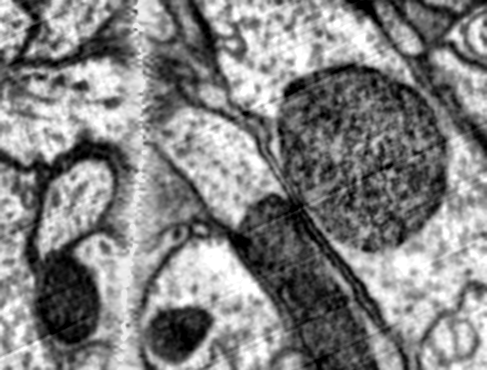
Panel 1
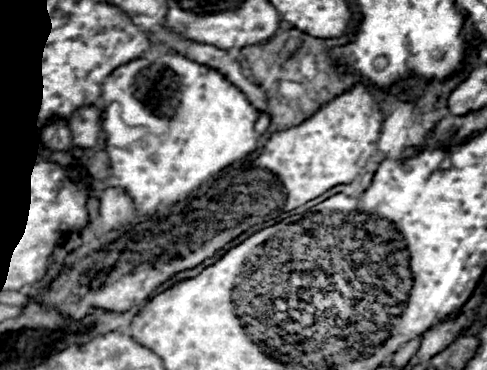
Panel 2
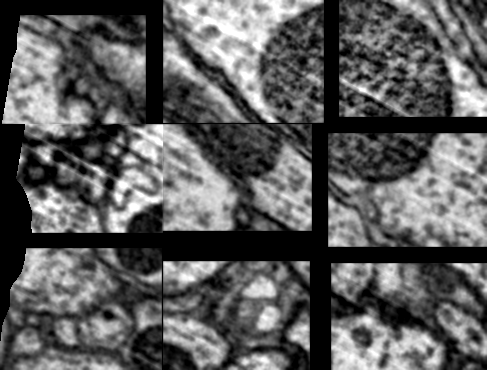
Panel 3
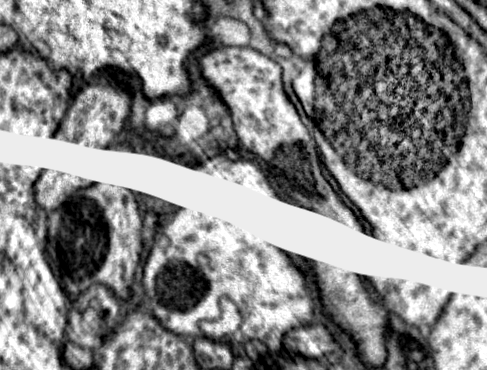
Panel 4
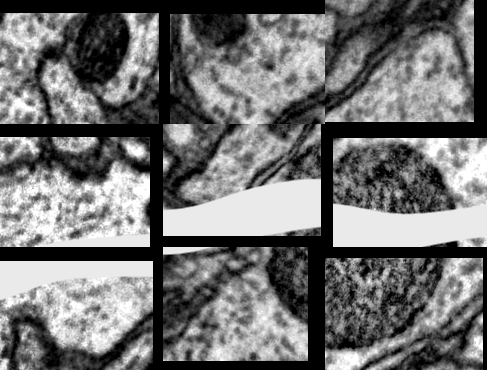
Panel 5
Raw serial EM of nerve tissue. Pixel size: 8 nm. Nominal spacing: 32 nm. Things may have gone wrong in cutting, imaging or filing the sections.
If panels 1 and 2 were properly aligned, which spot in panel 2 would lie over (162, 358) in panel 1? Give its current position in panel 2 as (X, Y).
(135, 76)

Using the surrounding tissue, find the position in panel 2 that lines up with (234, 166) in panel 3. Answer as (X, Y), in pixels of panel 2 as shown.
(244, 173)

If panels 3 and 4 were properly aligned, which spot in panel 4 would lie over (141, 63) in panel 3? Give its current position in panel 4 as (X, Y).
(374, 330)

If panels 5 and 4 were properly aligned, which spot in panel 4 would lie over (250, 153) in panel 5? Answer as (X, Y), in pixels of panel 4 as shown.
(269, 119)

